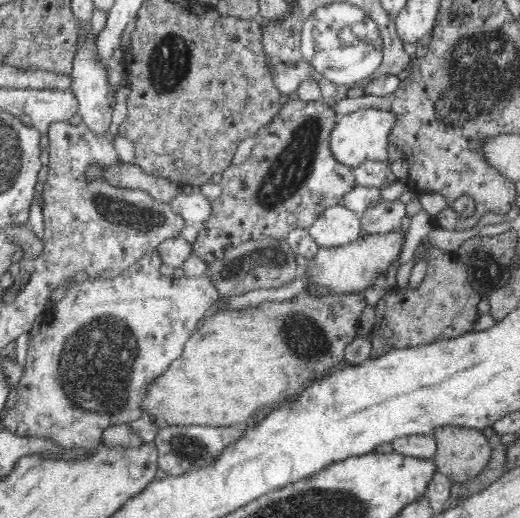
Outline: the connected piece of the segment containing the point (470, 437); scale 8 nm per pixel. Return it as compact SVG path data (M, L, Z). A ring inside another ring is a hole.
M443 426L431 431L431 436L434 437L436 443L436 452L433 457L436 471L445 474L453 482L465 483L475 478L489 461L492 449L482 430Z

